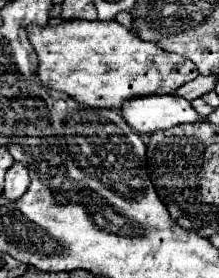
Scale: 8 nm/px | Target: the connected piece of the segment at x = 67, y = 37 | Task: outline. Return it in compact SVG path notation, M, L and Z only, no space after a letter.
M64 21L46 27L28 25L26 33L38 55L38 77L42 85L62 91L88 107L118 111L122 101L156 95L162 89L168 95L198 77L190 61L146 41L138 41L132 31L116 21Z

